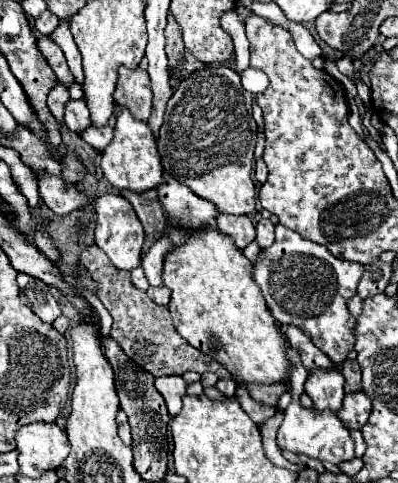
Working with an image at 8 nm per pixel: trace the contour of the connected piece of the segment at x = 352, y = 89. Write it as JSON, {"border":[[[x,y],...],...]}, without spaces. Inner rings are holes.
{"border":[[[335,61],[325,63],[325,71],[343,86],[347,99],[353,99],[357,96],[357,88],[355,84],[335,67]]]}

